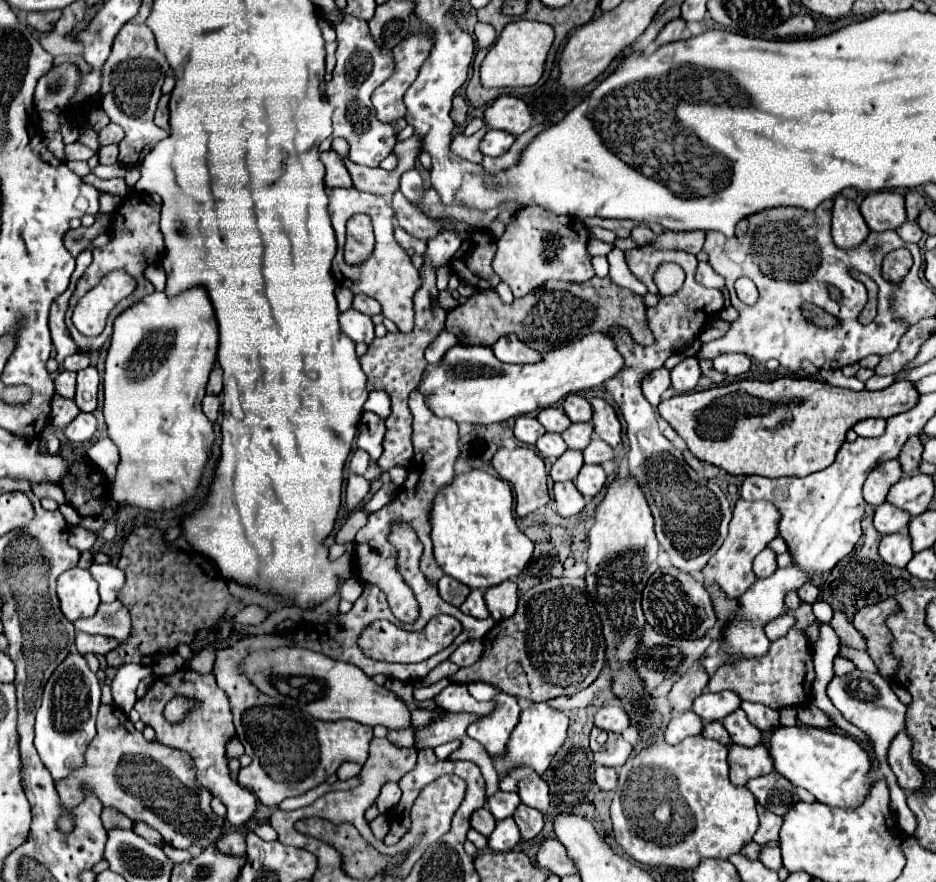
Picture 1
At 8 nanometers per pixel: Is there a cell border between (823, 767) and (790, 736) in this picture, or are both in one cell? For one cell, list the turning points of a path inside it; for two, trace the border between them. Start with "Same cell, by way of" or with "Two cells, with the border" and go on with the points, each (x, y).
Same cell, by way of (808, 754)

